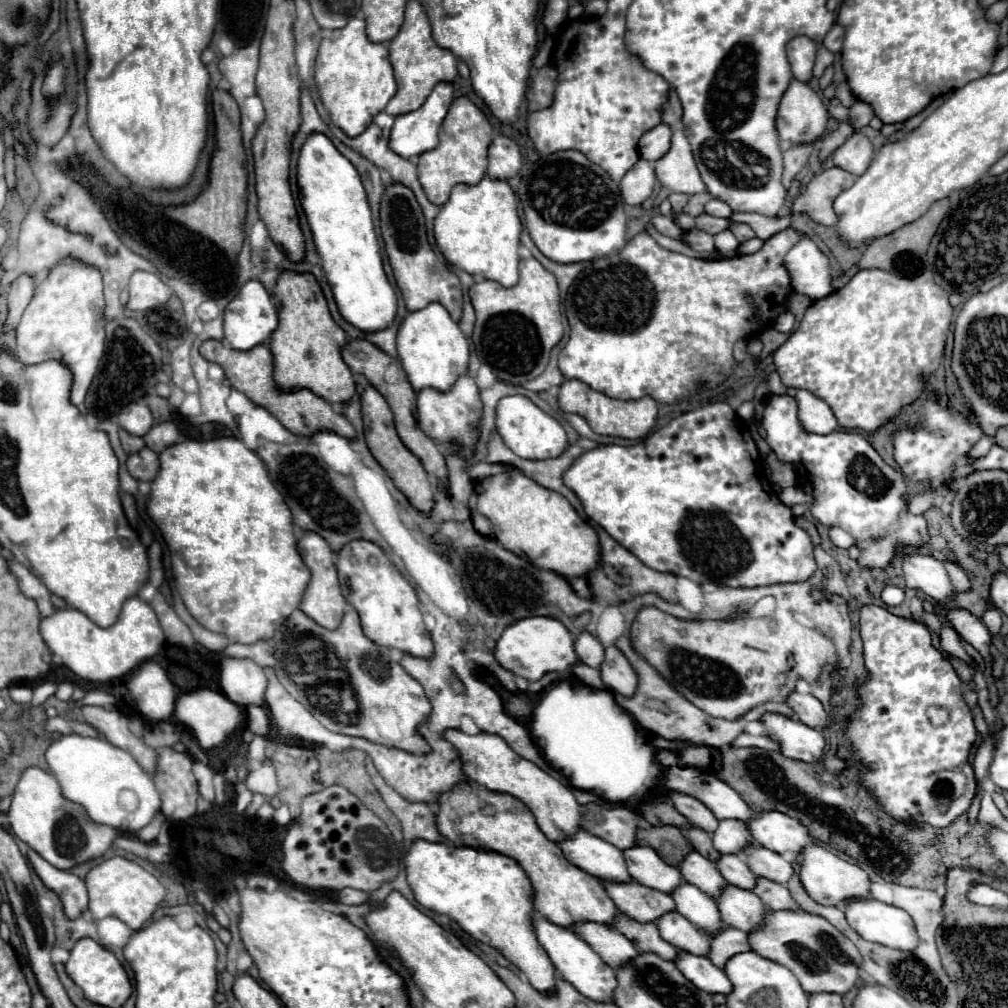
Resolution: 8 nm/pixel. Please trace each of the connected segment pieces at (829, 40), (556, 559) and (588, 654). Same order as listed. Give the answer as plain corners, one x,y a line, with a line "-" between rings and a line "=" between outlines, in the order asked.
836,23
836,25
828,31
828,35
826,35
826,39
824,39
824,45
826,45
828,51
838,53
838,51
842,49
842,41
844,41
844,27
=
516,467
490,475
480,485
484,491
476,495
476,511
494,525
502,547
538,569
550,569
564,577
582,577
596,567
600,557
598,535
562,495
534,483
534,479
522,475
=
588,631
580,633
580,637
574,641
574,651
578,659
590,667
600,667
604,659
604,645

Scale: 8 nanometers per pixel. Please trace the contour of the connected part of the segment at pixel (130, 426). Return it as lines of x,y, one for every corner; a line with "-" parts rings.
142,401
128,403
126,407
122,407
122,411
118,413
118,421
128,433
138,435
138,437
142,437
154,425
152,413
150,413
148,405

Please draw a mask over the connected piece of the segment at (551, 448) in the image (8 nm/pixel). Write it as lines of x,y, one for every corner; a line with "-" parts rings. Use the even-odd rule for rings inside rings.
524,395
502,397
496,407
496,431
504,439
506,447
510,447
522,459
550,459
558,457
566,447
566,431
564,427
550,415
546,415
538,405
534,405

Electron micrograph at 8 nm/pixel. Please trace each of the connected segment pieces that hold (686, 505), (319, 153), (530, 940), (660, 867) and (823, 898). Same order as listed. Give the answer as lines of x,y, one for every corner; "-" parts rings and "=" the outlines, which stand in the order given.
708,403
682,413
630,447
594,447
568,467
564,483
578,495
584,513
650,569
728,587
806,581
816,571
808,533
796,527
792,511
778,499
772,485
762,485
758,449
744,421
726,403
=
310,133
306,137
304,145
300,147
296,171
298,171
298,175
296,175
298,185
302,191
302,209
308,217
308,225
314,235
316,251
322,259
322,269
324,269
328,285
332,287
340,315
348,323
358,327
360,331
378,331
382,327
388,327
396,315
396,293
382,269
380,247
378,247
378,239
376,239
374,225
372,225
372,213
370,213
368,197
362,187
358,171
334,147
334,143
324,133
=
414,839
410,851
404,857
404,869
406,869
406,881
416,897
416,901
434,911
448,915
454,919
466,933
470,933
474,939
492,945
498,949
510,963
514,963
532,983
534,989
542,993
552,993
554,983
556,983
556,973
554,965
550,963
546,951
540,947
536,941
536,935
532,931
532,915
534,915
534,905
532,905
532,887
520,865
496,851
486,851
486,849
474,849
474,847
452,847
448,841
438,841
430,843
424,839
=
634,845
622,849
622,857
626,859
626,869
630,871
630,877
646,887
670,893
676,885
684,881
680,871
676,867
670,867
668,863
662,863
662,857
652,847
=
810,845
800,851
798,877
800,877
800,883
806,889
806,893
820,905
838,905
852,897
866,897
868,887
870,887
870,879
860,867
836,857
834,853
830,853
828,849
824,849
820,845

